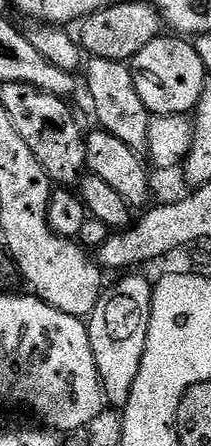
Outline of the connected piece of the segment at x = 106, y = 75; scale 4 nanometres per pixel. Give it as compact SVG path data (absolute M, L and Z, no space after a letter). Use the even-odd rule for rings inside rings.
M89 57L82 70L82 78L86 83L86 90L88 86L89 96L92 97L92 110L100 121L97 122L99 129L110 132L110 136L118 136L118 140L122 140L122 144L130 144L132 150L147 151L154 115L146 108L146 104L142 104L138 88L134 88L131 65L118 60Z

